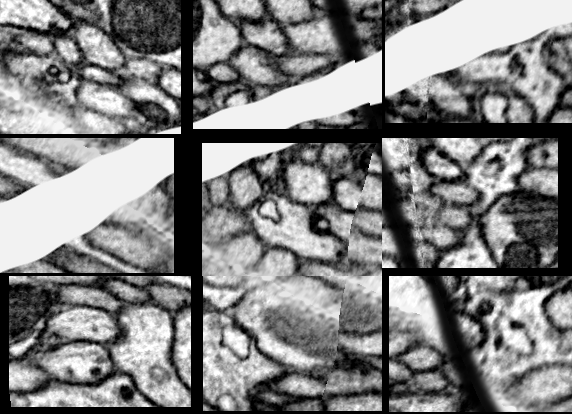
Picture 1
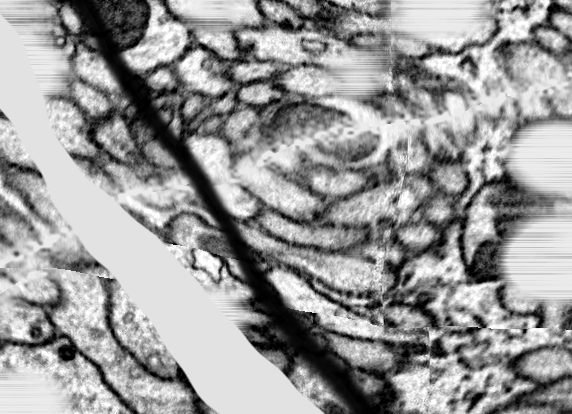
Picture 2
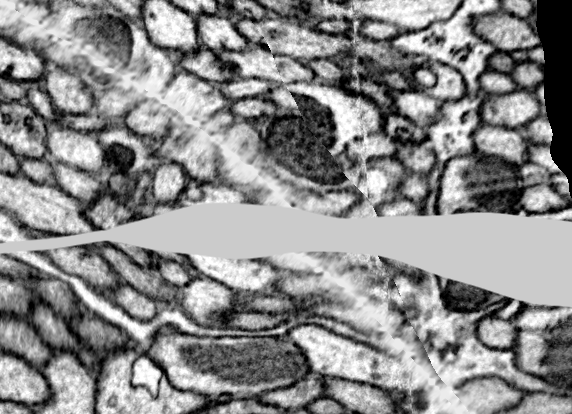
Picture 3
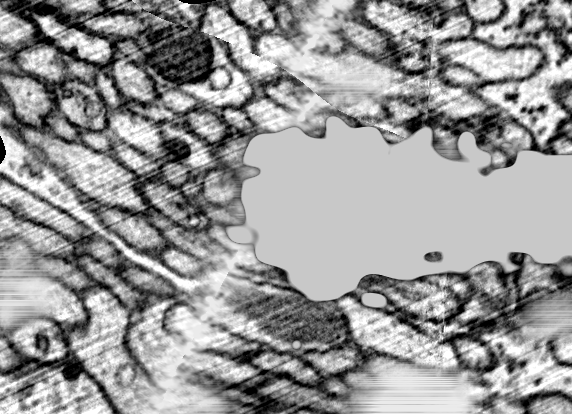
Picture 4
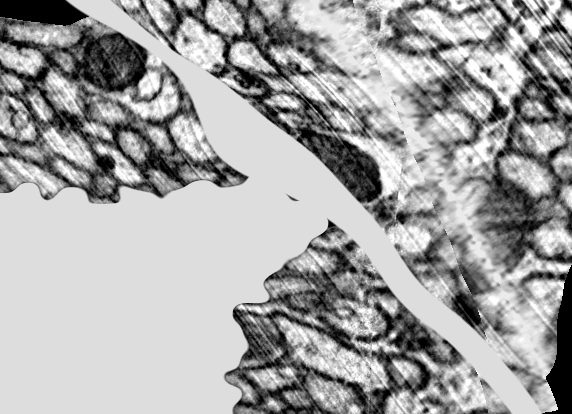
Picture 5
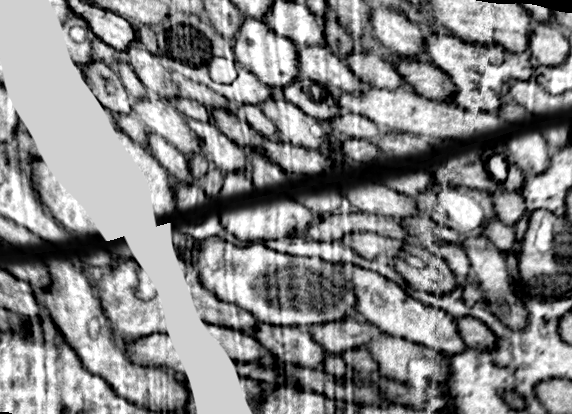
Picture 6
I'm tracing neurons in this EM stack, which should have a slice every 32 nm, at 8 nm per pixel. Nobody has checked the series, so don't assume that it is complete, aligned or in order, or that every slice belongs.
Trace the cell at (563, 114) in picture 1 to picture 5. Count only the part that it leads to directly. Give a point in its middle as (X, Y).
(529, 109)

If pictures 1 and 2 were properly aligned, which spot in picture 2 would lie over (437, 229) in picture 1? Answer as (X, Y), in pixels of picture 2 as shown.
(411, 223)

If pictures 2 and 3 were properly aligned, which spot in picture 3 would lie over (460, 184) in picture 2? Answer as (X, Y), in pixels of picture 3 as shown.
(425, 160)

